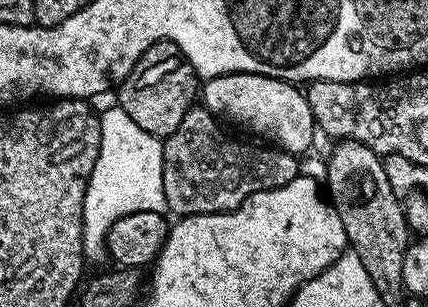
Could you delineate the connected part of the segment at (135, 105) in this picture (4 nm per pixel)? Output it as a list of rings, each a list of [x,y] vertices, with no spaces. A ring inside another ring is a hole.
[[[164,41],[153,44],[143,54],[118,91],[118,106],[129,113],[129,117],[133,117],[133,121],[137,121],[145,133],[166,137],[176,131],[181,125],[181,117],[185,117],[187,110],[196,102],[197,76],[178,45]]]

